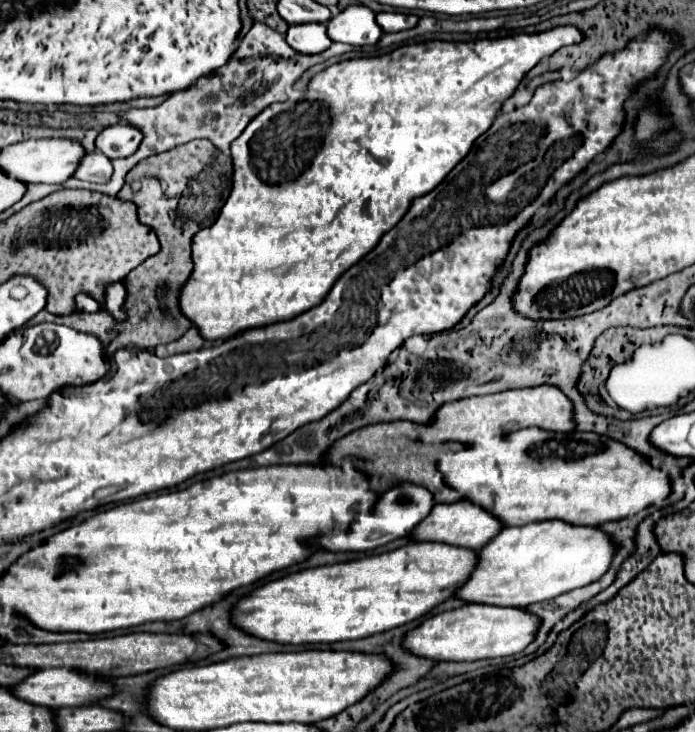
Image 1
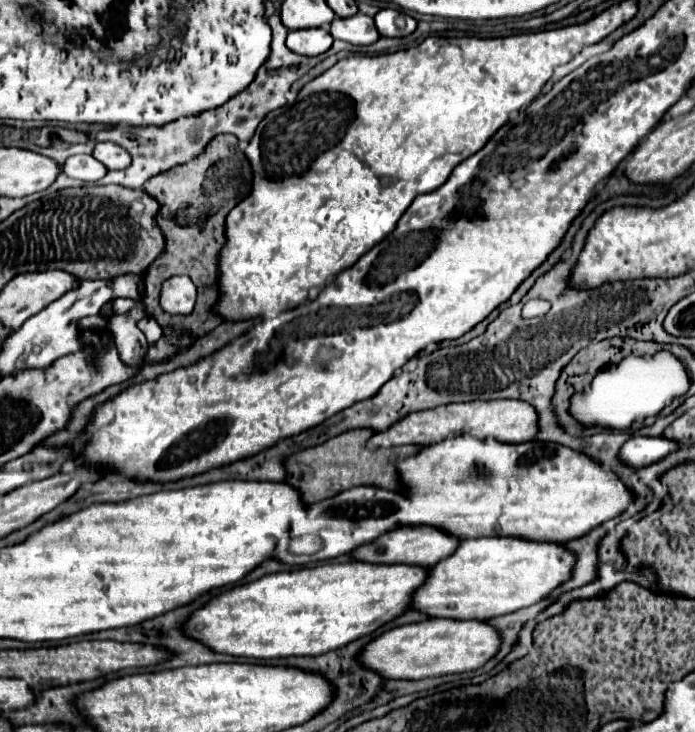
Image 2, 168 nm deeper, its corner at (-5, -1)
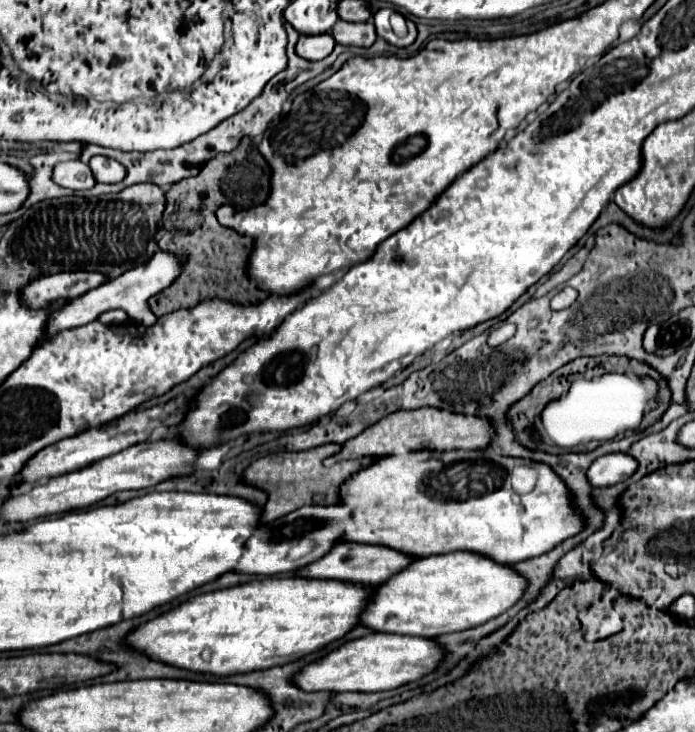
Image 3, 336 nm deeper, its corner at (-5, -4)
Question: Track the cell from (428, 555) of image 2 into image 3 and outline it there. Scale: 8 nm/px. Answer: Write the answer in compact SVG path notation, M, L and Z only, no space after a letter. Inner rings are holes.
M339 543L333 547L333 551L329 551L329 555L309 563L307 567L297 569L295 575L303 577L303 579L337 579L337 581L345 581L345 583L357 583L357 585L381 585L393 573L407 567L407 563L411 563L409 555L403 555L389 547Z

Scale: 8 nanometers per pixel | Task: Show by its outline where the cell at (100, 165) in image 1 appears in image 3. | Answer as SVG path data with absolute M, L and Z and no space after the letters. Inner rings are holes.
M67 161L67 163L57 163L53 169L53 181L59 187L65 189L73 189L73 191L85 191L91 189L95 185L95 177L91 173L91 169L77 161Z

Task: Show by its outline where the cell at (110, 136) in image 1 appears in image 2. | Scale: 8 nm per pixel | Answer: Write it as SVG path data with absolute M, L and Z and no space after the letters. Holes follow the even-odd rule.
M97 142L93 156L97 156L97 160L103 162L109 170L121 170L131 164L129 152L125 152L125 148L121 148L121 146L109 144L109 142Z

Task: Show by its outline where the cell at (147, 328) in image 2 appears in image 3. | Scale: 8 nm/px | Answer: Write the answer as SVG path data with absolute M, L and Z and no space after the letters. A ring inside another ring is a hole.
M161 249L155 251L147 263L143 263L131 271L125 271L123 275L119 275L115 279L109 279L109 283L103 283L101 287L95 287L95 289L87 291L85 295L71 299L65 307L55 311L49 319L49 327L45 329L45 339L53 337L55 333L59 333L63 329L87 325L87 323L95 321L103 311L109 311L109 309L123 309L123 311L127 311L127 315L131 319L143 323L146 327L151 327L157 321L157 317L149 309L149 297L153 297L153 295L161 293L165 287L169 287L173 283L173 279L177 279L177 275L181 273L181 265L185 265L185 255L173 255L173 253L161 251Z

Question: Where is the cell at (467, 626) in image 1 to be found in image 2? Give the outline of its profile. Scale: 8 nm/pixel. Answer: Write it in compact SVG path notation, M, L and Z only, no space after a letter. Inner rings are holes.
M429 618L415 624L405 624L383 632L379 638L369 642L361 652L361 662L381 674L383 678L395 680L419 680L429 676L459 674L481 668L501 650L501 634L495 626L481 620L451 620L451 618Z

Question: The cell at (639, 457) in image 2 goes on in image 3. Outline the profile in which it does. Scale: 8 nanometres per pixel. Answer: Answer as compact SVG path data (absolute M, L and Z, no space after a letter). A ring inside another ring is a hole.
M611 453L593 461L587 473L591 487L611 487L627 481L637 469L637 461L627 453Z

